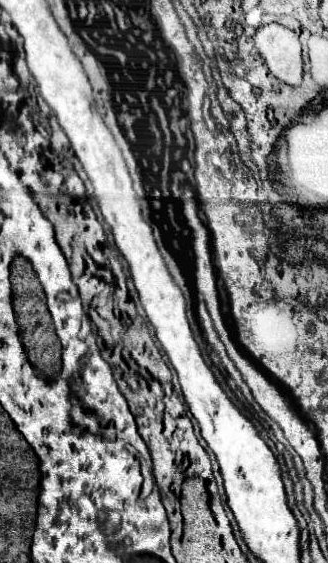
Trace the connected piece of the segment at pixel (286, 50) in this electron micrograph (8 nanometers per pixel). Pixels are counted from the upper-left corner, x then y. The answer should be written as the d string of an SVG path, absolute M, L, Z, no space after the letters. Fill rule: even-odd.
M268 23L256 29L252 37L254 45L268 65L270 73L286 83L286 85L300 85L302 81L302 47L298 35L278 23Z

